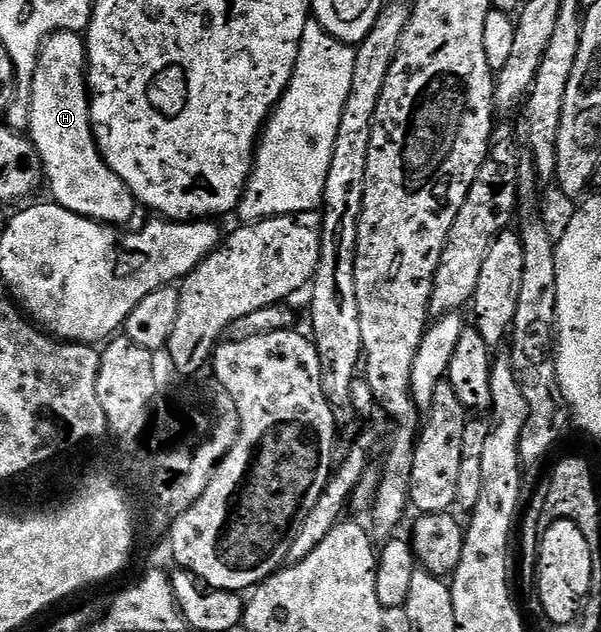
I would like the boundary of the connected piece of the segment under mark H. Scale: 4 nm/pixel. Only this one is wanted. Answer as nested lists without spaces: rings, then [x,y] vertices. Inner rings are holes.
[[[55,30],[42,43],[42,50],[38,54],[38,63],[36,64],[36,72],[32,76],[32,88],[30,89],[30,124],[28,127],[28,137],[34,143],[36,152],[42,161],[42,177],[45,185],[50,185],[49,197],[57,202],[59,206],[68,208],[68,212],[76,212],[85,218],[91,218],[94,222],[104,222],[108,226],[125,227],[125,222],[130,222],[134,218],[134,213],[140,210],[138,201],[132,196],[132,192],[128,188],[128,184],[124,184],[124,180],[120,180],[120,176],[116,176],[116,172],[112,172],[112,168],[108,168],[108,164],[102,158],[102,153],[98,150],[98,145],[94,139],[94,129],[90,123],[90,91],[86,85],[86,44],[81,33],[73,30]]]

